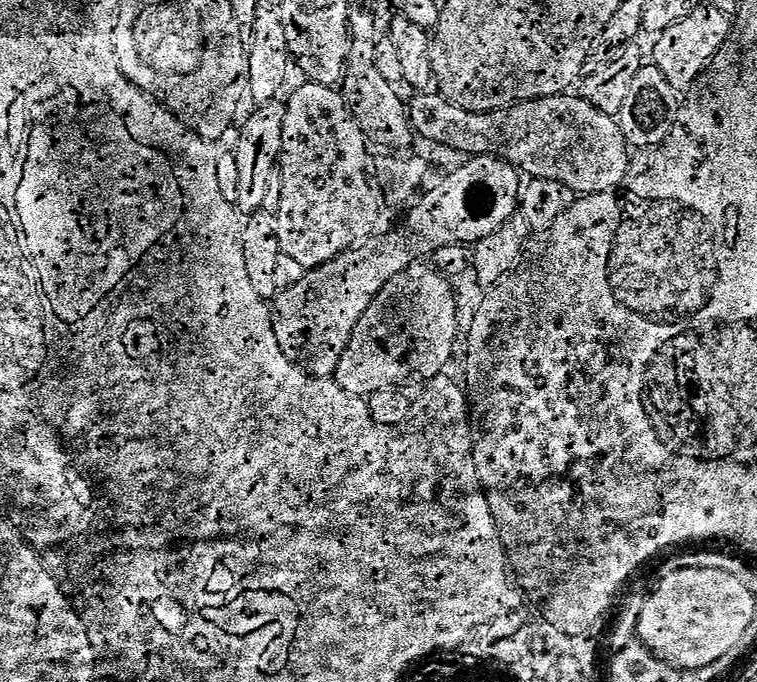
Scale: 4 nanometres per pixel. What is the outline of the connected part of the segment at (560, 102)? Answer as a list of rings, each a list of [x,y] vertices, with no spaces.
[[[427,91],[416,92],[409,100],[405,99],[402,111],[411,135],[413,132],[418,139],[433,144],[428,145],[433,149],[449,148],[452,152],[469,152],[472,158],[487,158],[512,170],[521,168],[528,178],[554,178],[558,182],[566,182],[566,186],[578,194],[606,192],[615,189],[620,179],[625,179],[630,148],[621,121],[610,114],[602,114],[602,110],[590,106],[590,102],[586,102],[579,94],[516,104],[513,108],[503,108],[490,114],[470,114],[446,102],[435,91]]]

